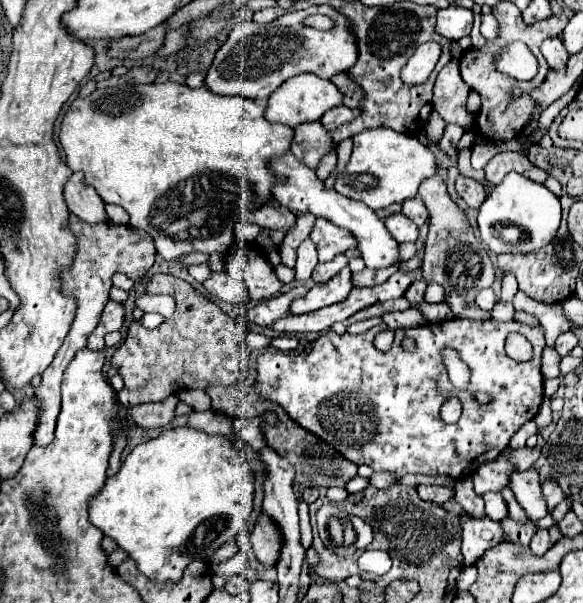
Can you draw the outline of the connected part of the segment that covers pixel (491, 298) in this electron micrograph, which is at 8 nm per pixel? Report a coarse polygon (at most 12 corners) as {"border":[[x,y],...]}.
{"border":[[492,289],[480,291],[476,303],[490,311],[496,303]]}

